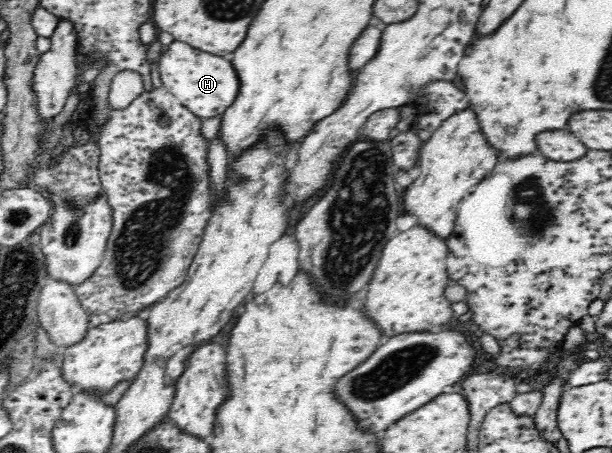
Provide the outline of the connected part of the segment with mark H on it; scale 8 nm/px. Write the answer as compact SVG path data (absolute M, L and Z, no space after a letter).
M173 42L161 54L159 60L159 74L171 94L175 94L183 106L199 118L211 118L223 114L239 94L239 78L231 64L231 60L207 54L203 50L195 50L185 42Z

